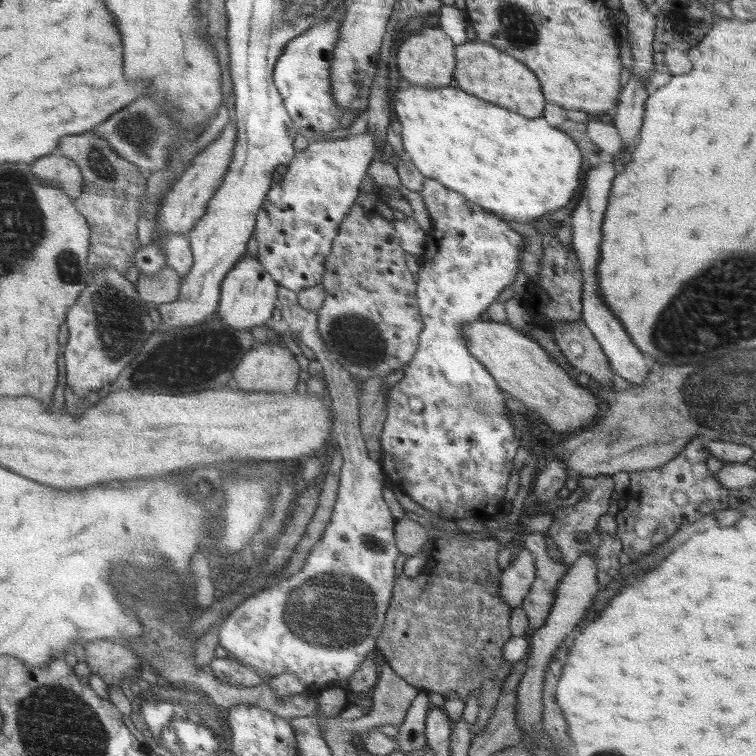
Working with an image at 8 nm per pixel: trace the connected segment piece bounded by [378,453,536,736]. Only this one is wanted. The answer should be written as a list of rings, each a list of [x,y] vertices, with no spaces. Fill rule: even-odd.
[[[534,453],[529,454],[529,458],[526,460],[526,464],[524,464],[520,471],[520,487],[512,501],[512,509],[510,514],[504,515],[499,513],[485,520],[485,529],[483,530],[482,535],[470,535],[467,532],[463,532],[458,527],[456,527],[456,520],[448,518],[447,516],[439,516],[442,519],[442,524],[434,525],[438,530],[440,530],[440,532],[442,532],[442,536],[438,537],[436,541],[432,541],[433,548],[429,553],[429,562],[427,563],[426,571],[415,577],[407,577],[404,574],[400,575],[399,580],[396,581],[396,586],[394,586],[394,592],[392,594],[390,606],[388,608],[388,626],[382,631],[382,636],[378,638],[379,652],[382,654],[384,662],[388,663],[394,669],[394,672],[400,676],[400,678],[403,678],[407,684],[414,686],[417,690],[419,690],[419,692],[425,694],[440,694],[443,697],[447,694],[457,694],[463,702],[468,702],[471,698],[471,695],[473,693],[477,693],[479,702],[478,722],[474,725],[471,725],[471,733],[473,736],[483,732],[483,730],[486,729],[486,726],[488,726],[490,719],[495,716],[496,709],[499,706],[498,704],[501,701],[501,697],[503,696],[503,686],[507,682],[506,678],[512,674],[512,664],[507,662],[507,659],[504,659],[503,644],[510,637],[512,637],[510,630],[508,630],[508,622],[510,622],[510,608],[508,608],[508,605],[510,605],[510,603],[504,602],[502,595],[500,595],[502,582],[502,578],[500,578],[500,572],[502,572],[502,570],[500,570],[500,566],[496,564],[496,556],[498,556],[498,552],[500,552],[500,545],[502,542],[498,542],[498,540],[496,540],[496,536],[500,536],[500,534],[507,534],[507,536],[510,536],[512,534],[511,530],[514,528],[514,526],[516,526],[516,522],[518,522],[518,518],[521,514],[521,508],[523,506],[523,501],[529,495],[529,485],[531,483],[531,475],[533,475],[535,472],[535,462],[536,455]]]

